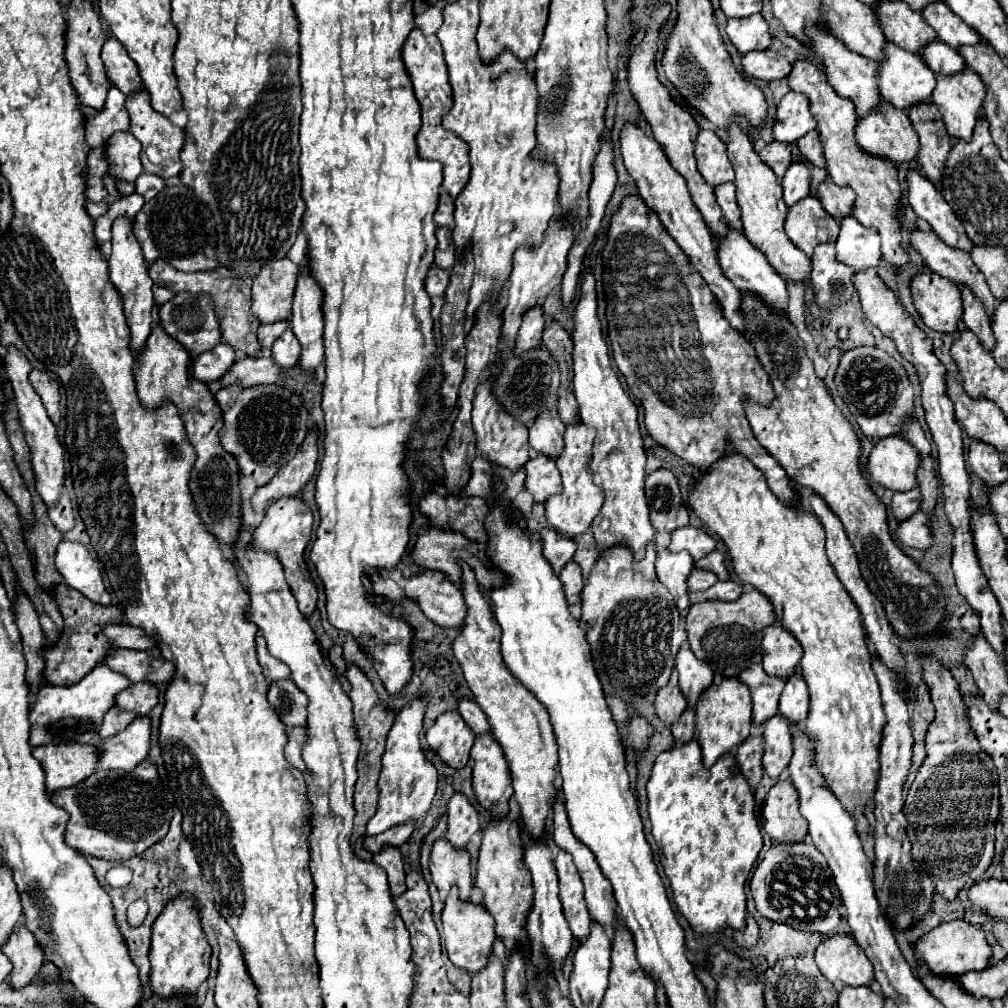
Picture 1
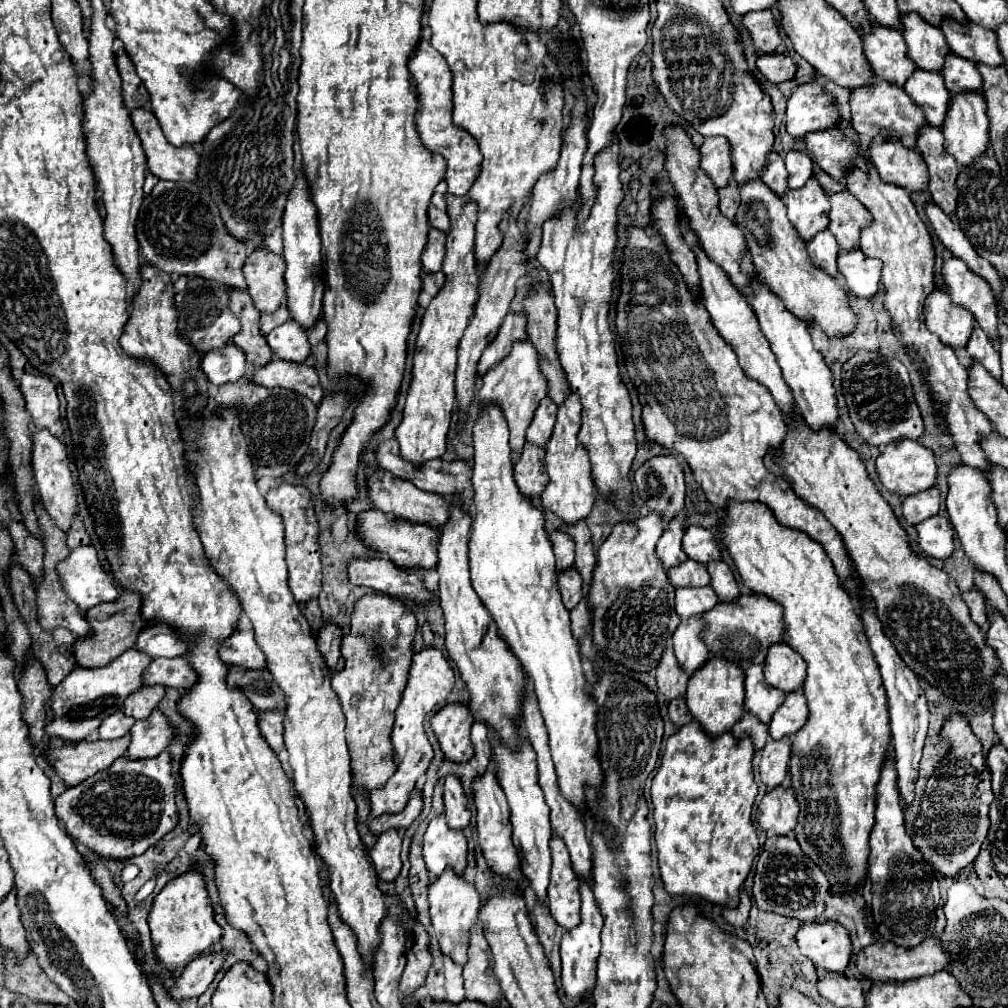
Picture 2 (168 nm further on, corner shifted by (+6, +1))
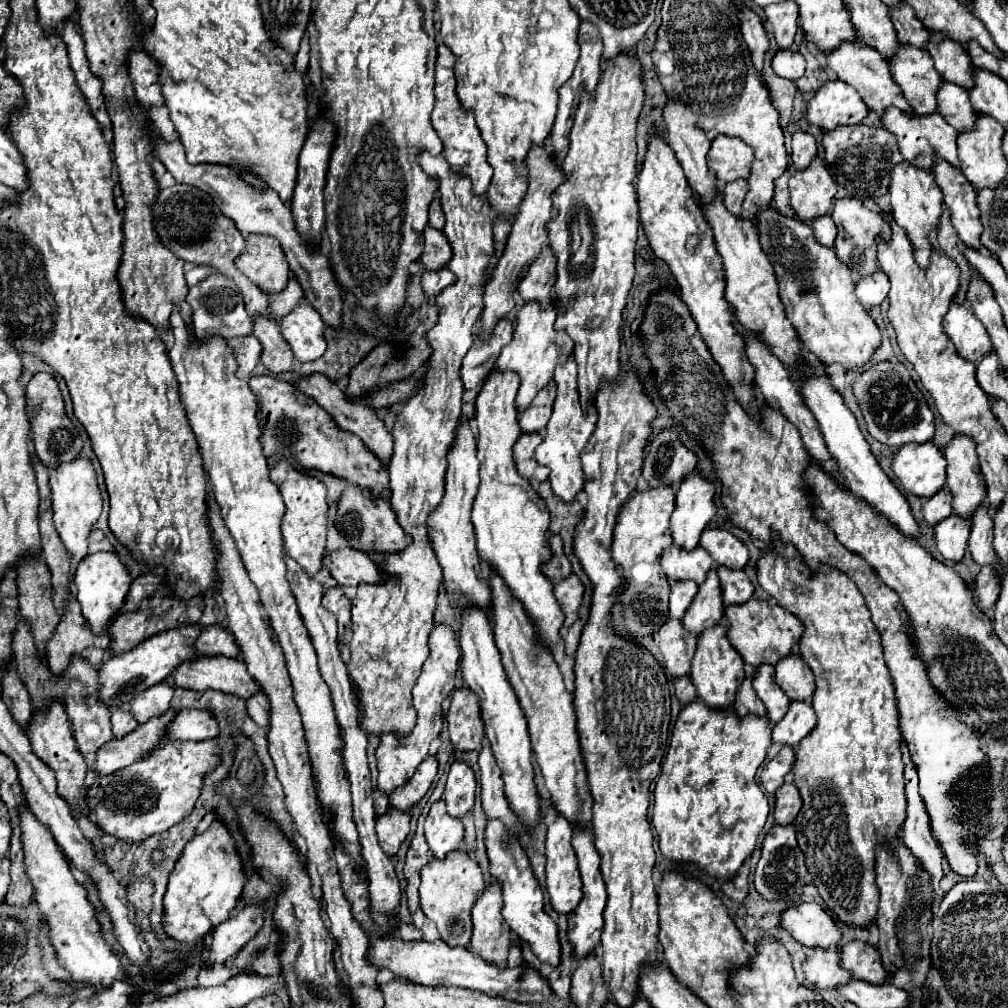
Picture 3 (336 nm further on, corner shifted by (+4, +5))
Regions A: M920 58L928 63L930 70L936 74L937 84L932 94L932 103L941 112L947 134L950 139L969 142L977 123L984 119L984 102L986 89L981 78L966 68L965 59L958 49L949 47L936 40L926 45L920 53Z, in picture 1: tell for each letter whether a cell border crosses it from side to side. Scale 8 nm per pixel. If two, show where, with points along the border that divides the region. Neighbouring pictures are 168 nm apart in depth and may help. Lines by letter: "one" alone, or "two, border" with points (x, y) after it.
A: two, border (966, 68), (951, 75), (936, 75)

